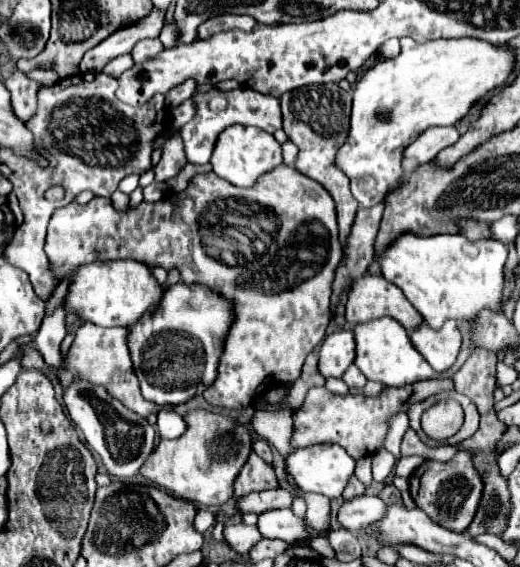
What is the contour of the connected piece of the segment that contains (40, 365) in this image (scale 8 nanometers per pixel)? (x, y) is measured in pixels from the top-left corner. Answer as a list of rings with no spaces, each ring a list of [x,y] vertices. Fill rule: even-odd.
[[[84,322],[76,330],[76,336],[74,336],[62,368],[50,368],[44,362],[42,354],[29,345],[22,348],[20,362],[24,369],[42,370],[42,372],[56,374],[62,388],[68,388],[76,378],[86,380],[86,382],[96,384],[96,386],[102,386],[102,388],[106,388],[106,392],[110,396],[120,400],[126,408],[130,408],[132,412],[136,412],[142,418],[148,418],[150,414],[156,414],[160,410],[160,406],[154,404],[154,402],[144,400],[142,394],[140,394],[140,384],[138,384],[136,374],[134,374],[132,360],[130,360],[130,350],[128,350],[128,342],[126,342],[128,334],[130,334],[128,328],[102,328],[102,326]]]

